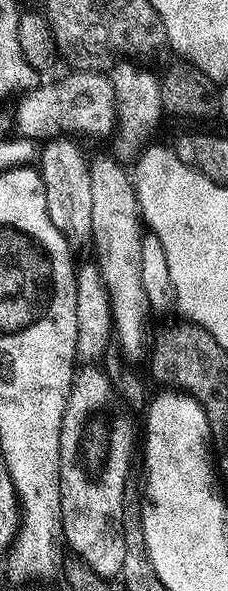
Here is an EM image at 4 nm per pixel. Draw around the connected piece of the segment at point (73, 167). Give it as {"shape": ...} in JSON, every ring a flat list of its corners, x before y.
{"shape":[[55,138,48,141,39,154,39,171,45,188,46,207,49,220,56,225,72,249,91,242,93,226,93,190,90,183,90,163,80,148,69,138]]}

